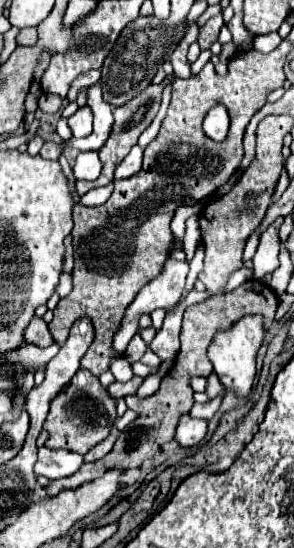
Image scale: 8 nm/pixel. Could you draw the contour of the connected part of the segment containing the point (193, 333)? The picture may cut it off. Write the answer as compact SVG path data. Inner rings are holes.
M248 280L232 292L226 292L222 296L210 296L210 298L198 302L198 304L188 306L184 310L184 320L182 320L182 330L180 330L182 346L180 346L180 352L174 360L174 368L162 380L160 390L156 394L148 396L148 398L126 396L128 408L138 412L138 418L126 430L120 432L120 436L118 436L114 448L110 450L110 454L106 454L106 458L102 458L98 462L84 464L82 470L78 470L78 474L72 474L70 478L60 478L60 480L50 482L48 484L48 496L56 496L62 490L74 490L74 488L82 486L88 480L96 480L96 478L104 476L104 472L110 470L110 468L130 470L130 468L140 468L144 460L150 460L162 448L162 444L166 444L174 438L180 416L190 412L190 408L194 404L194 390L190 386L190 380L194 376L206 376L208 378L212 374L212 366L210 366L210 360L206 356L206 350L212 344L212 338L218 332L228 330L244 314L264 314L266 322L270 324L274 320L276 306L278 306L276 292L260 280Z

